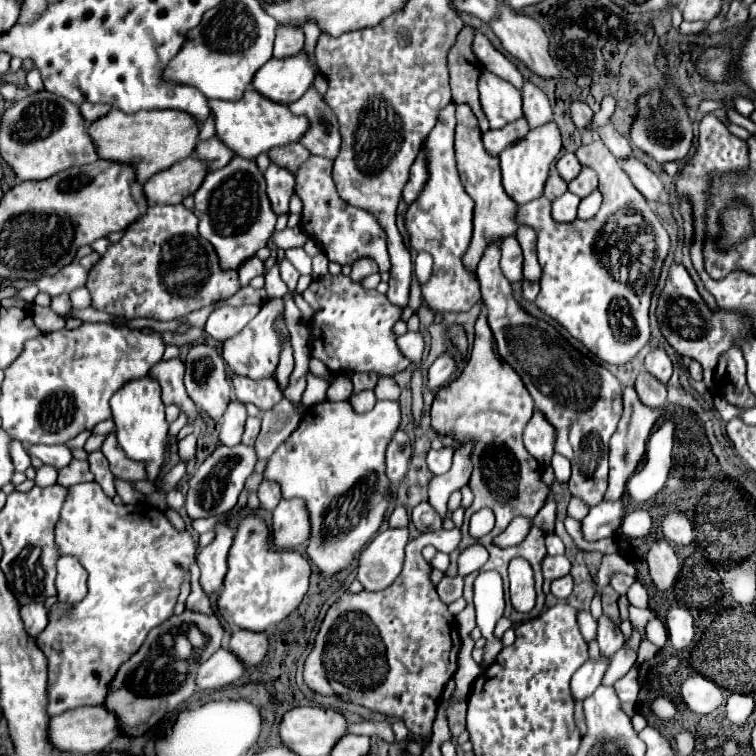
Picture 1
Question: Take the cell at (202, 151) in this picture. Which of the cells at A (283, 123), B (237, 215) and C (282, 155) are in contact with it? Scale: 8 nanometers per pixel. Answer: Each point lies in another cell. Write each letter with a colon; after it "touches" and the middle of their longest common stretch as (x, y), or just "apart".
A: touches (226, 144)
B: touches (224, 166)
C: apart

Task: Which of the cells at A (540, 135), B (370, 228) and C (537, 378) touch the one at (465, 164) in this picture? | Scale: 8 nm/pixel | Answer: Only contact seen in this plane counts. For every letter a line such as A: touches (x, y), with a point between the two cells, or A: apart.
A: touches (502, 184)
B: apart
C: touches (482, 256)

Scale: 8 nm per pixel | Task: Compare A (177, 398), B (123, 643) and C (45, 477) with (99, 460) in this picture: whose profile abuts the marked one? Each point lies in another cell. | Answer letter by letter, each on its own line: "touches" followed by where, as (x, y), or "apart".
A: apart
B: touches (102, 489)
C: apart

